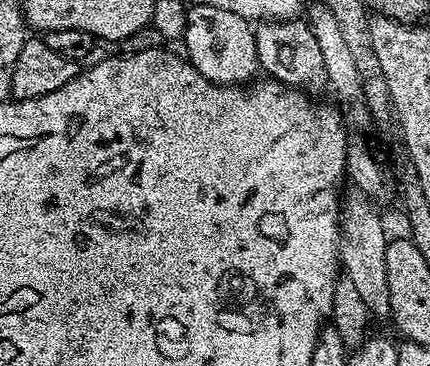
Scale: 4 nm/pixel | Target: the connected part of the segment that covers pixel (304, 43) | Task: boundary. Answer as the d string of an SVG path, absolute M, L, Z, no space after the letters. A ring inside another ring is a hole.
M260 21L255 26L255 43L259 69L268 79L284 82L290 89L301 90L311 96L315 96L318 90L328 89L325 56L321 56L321 44L317 44L317 36L313 36L306 21Z

